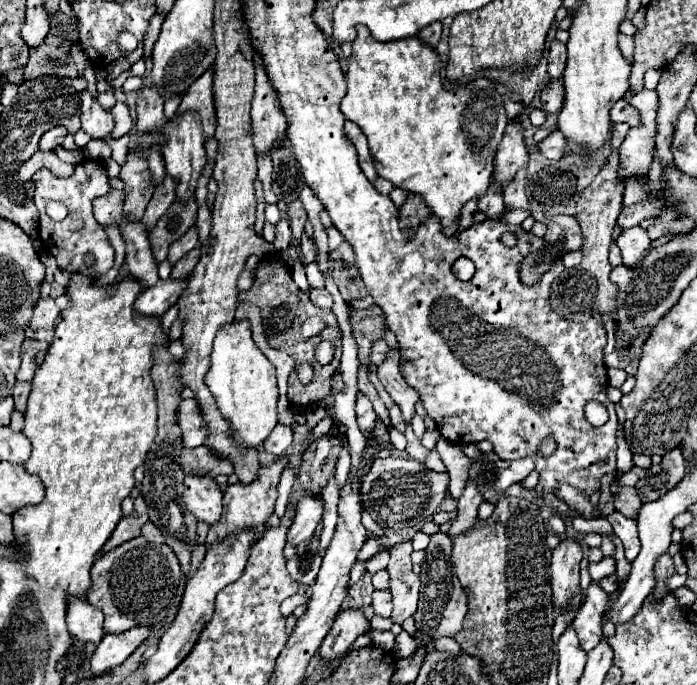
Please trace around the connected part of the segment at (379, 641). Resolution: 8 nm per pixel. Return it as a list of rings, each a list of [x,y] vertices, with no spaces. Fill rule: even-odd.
[[[372,631],[372,638],[373,638],[373,644],[375,646],[384,648],[384,650],[388,650],[388,652],[389,650],[392,650],[387,649],[387,644],[388,646],[393,646],[395,641],[395,636],[391,631],[385,631],[385,632]]]

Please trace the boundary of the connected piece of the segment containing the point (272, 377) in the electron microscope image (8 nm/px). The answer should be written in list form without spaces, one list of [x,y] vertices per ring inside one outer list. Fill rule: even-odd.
[[[234,320],[228,326],[220,328],[212,348],[212,362],[206,374],[206,386],[210,388],[216,406],[224,420],[232,424],[236,442],[240,446],[258,448],[272,428],[278,424],[276,420],[276,368],[262,354],[262,350],[252,340],[252,330],[248,320]]]

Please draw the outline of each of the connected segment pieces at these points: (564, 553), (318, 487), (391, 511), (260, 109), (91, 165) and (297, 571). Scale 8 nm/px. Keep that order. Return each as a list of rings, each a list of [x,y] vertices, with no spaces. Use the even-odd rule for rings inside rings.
[[[564,538],[552,552],[552,590],[556,612],[562,612],[580,588],[578,570],[582,556],[582,544],[578,544],[576,538]]]
[[[322,436],[310,444],[310,448],[302,454],[302,462],[298,466],[298,480],[306,488],[308,494],[320,494],[326,486],[328,478],[336,470],[338,454],[344,442],[340,436]]]
[[[376,458],[368,476],[362,480],[362,500],[366,512],[382,528],[420,528],[424,520],[432,518],[450,486],[448,472],[434,472],[412,458]]]
[[[256,64],[256,92],[252,98],[252,130],[254,130],[254,146],[256,146],[258,154],[268,152],[270,146],[276,142],[276,138],[286,132],[286,118],[280,112],[278,98],[274,94],[274,88],[272,88],[262,64]]]
[[[86,158],[82,164],[76,164],[72,176],[60,178],[52,174],[48,168],[38,170],[32,180],[36,182],[36,194],[34,194],[34,204],[40,210],[40,238],[44,246],[54,254],[58,266],[66,272],[82,272],[88,276],[102,276],[106,274],[112,264],[114,264],[114,248],[104,232],[104,228],[96,222],[92,214],[92,200],[98,196],[104,196],[110,192],[108,184],[108,174],[106,166],[100,160],[90,160]],[[50,200],[60,200],[68,208],[68,216],[62,222],[54,222],[46,214],[46,202]],[[86,254],[94,256],[94,264],[86,266]]]
[[[314,536],[306,544],[298,544],[296,556],[288,560],[288,572],[296,582],[310,584],[316,580],[316,574],[322,566],[322,556],[318,552],[320,548],[320,538]]]

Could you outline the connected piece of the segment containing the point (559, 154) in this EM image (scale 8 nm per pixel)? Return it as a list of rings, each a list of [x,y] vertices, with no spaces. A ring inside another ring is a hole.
[[[554,130],[546,140],[542,140],[540,144],[540,152],[542,156],[550,158],[550,160],[562,160],[566,154],[570,154],[570,148],[566,146],[566,138],[562,136],[560,130]]]

